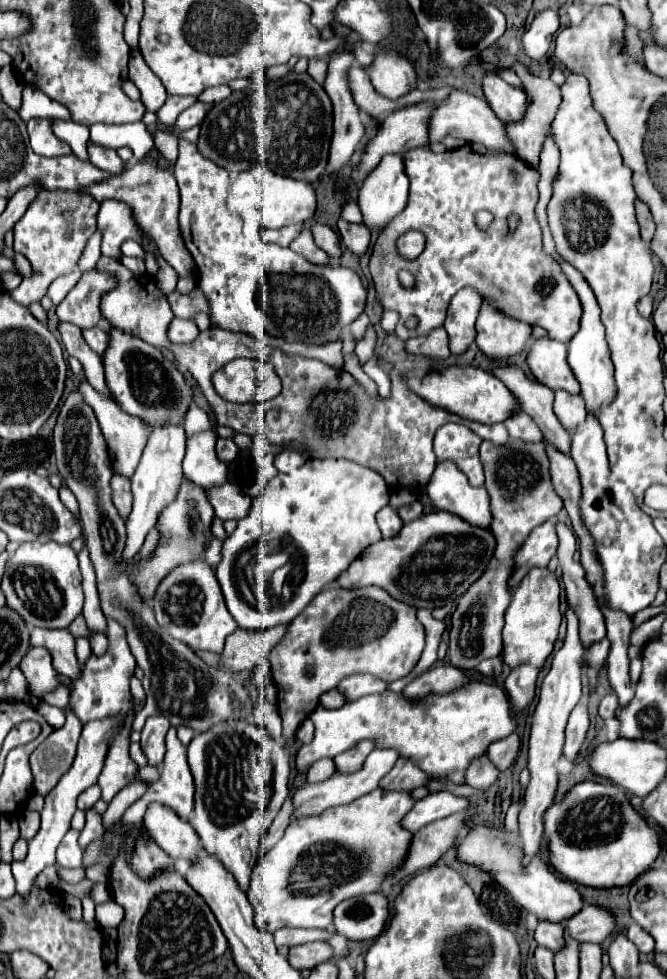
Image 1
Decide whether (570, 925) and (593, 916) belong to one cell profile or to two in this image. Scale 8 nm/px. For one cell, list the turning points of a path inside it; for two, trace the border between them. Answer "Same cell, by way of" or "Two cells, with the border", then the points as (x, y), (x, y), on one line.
Same cell, by way of (581, 916)

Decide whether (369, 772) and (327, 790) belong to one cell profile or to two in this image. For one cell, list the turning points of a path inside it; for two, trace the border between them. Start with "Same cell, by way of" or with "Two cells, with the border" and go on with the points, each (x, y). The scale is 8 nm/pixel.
Same cell, by way of (348, 779)

